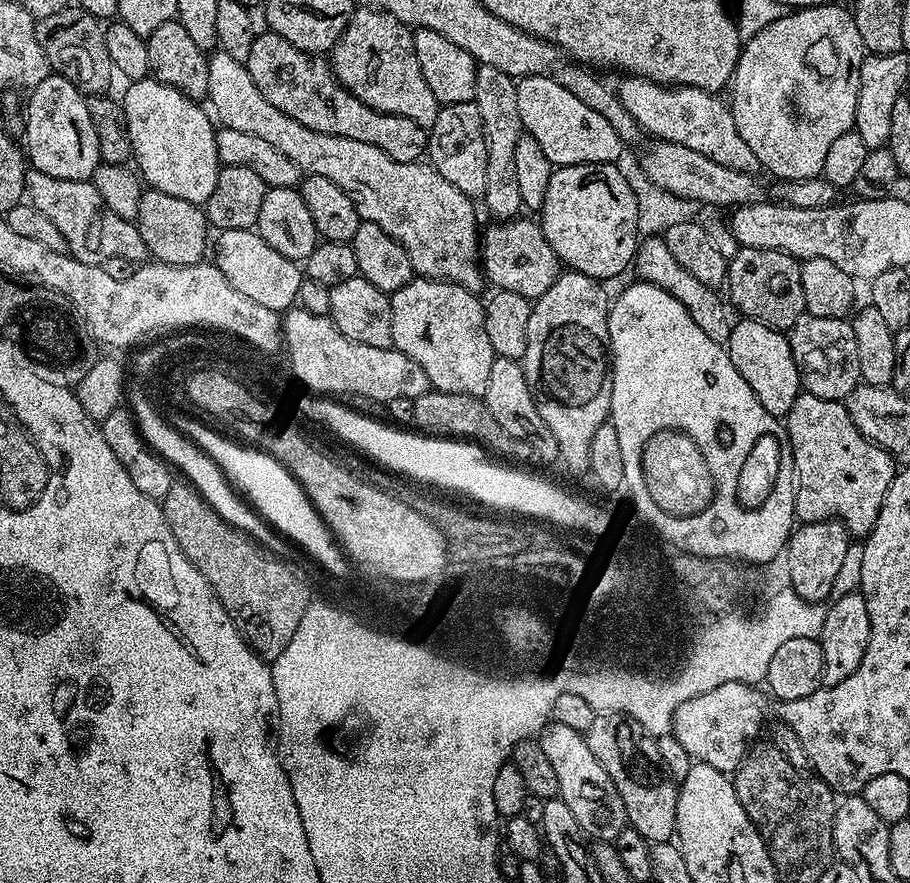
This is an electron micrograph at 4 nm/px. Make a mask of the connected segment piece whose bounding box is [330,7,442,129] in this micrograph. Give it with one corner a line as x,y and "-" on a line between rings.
357,7
346,30
331,50
332,74
347,92
354,94
354,98
358,98
366,106
386,114
405,116
418,122
418,126
430,129
434,126
442,105
434,98
434,90
426,86
426,78
422,78
422,70
418,66
418,54
414,54
412,38
413,33
408,25
398,22
398,18
379,12
377,8

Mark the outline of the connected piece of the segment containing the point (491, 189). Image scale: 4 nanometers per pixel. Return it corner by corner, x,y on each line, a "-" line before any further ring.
479,65
476,70
476,95
474,103
482,118
482,134
486,142
486,190
482,203
497,221
503,222
521,215
524,203
518,191
518,173
514,166
514,149
522,134
518,114
518,90
516,80
494,66

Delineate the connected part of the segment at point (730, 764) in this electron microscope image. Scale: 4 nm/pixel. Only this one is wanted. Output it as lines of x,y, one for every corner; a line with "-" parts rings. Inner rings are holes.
735,680
718,686
718,690
698,694
698,698
690,698
690,702
678,706
672,719
671,735
682,742
686,754
690,754
695,763
709,764
719,772
735,773
753,747
752,739
764,724
765,693
761,692
753,685

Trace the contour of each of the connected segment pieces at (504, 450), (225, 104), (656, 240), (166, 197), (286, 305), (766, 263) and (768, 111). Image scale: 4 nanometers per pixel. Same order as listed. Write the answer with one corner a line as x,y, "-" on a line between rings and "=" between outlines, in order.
430,390
414,400
413,404
412,424
421,433
431,437
471,441
473,444
483,446
489,453
501,452
502,455
509,456
512,460
531,461
533,459
529,444
506,434
506,430
502,430
502,426
498,426
498,422
494,422
494,414
490,414
490,410
484,405
481,397
=
219,50
213,51
208,56
208,73
210,74
210,86
208,87
206,100
207,103
212,103
212,108
210,107
211,115
223,127
242,130
246,134
254,134
254,138
263,138
264,141
270,142
270,146
275,146
280,153
286,154
286,158
290,158
290,162
294,162
294,166
298,166
301,173
310,176
325,176
330,178
330,182
334,182
334,186
342,186
342,190
346,190
350,202
354,202
360,219
374,222
374,226
382,226
382,230
386,230
386,234
390,234
390,238
394,238
394,242
398,242
398,246
402,246
402,250
406,250
406,258
410,258
410,266
417,277
426,280
448,280
451,284
469,288
471,292
475,293
481,291
480,287
485,287
484,274
478,263
482,232
479,227
476,229
476,208
472,205
475,204
473,197
462,194
462,190
458,190
458,186
450,186
450,182
446,182
446,178
442,178
442,174
438,174
435,168
427,163
403,164
402,162
394,162
394,158
382,154
382,150
378,150
378,146
366,146
366,142
354,142
354,138
338,138
337,136
318,134
318,130
310,130
310,126
302,126
302,122
290,118
290,114
282,114
282,110
278,110
278,106
270,106
270,102
266,102
266,98
262,98
262,90
258,90
258,86
254,86
254,78
250,78
247,63
243,60
230,58
230,54
=
663,235
646,236
639,241
636,249
634,272
640,275
637,277
643,283
658,286
662,290
666,290
666,294
678,298
678,302
682,302
686,314
690,314
690,318
694,318
694,322
702,329
702,334
706,334
706,338
714,338
714,342
727,345
734,320
733,317
728,317
730,308
725,297
717,289
706,286
706,282
698,282
698,278
694,278
694,274
690,274
690,270
682,270
682,266
678,266
678,258
674,258
674,254
670,254
670,246
666,246
=
148,188
138,202
138,214
134,221
142,242
148,247
148,256
153,261
174,266
190,266
205,259
204,251
209,251
210,225
203,207
186,202
186,198
174,198
174,194
162,194
162,190
=
226,230
214,240
214,263
226,274
226,282
238,290
238,294
250,298
250,302
259,302
266,310
283,314
295,305
298,298
298,286
302,279
302,268
299,263
274,250
260,237
259,232
246,230
=
737,247
728,262
726,281
726,296
731,307
735,311
737,308
741,317
757,320
777,332
787,333
794,322
805,315
800,265
801,261
778,250
=
832,2
813,8
797,8
770,22
760,33
743,41
736,73
730,83
730,107
734,126
754,150
763,171
773,172
780,182
814,180
823,173
826,154
834,138
853,131
858,106
860,67
865,58
864,43
851,11

